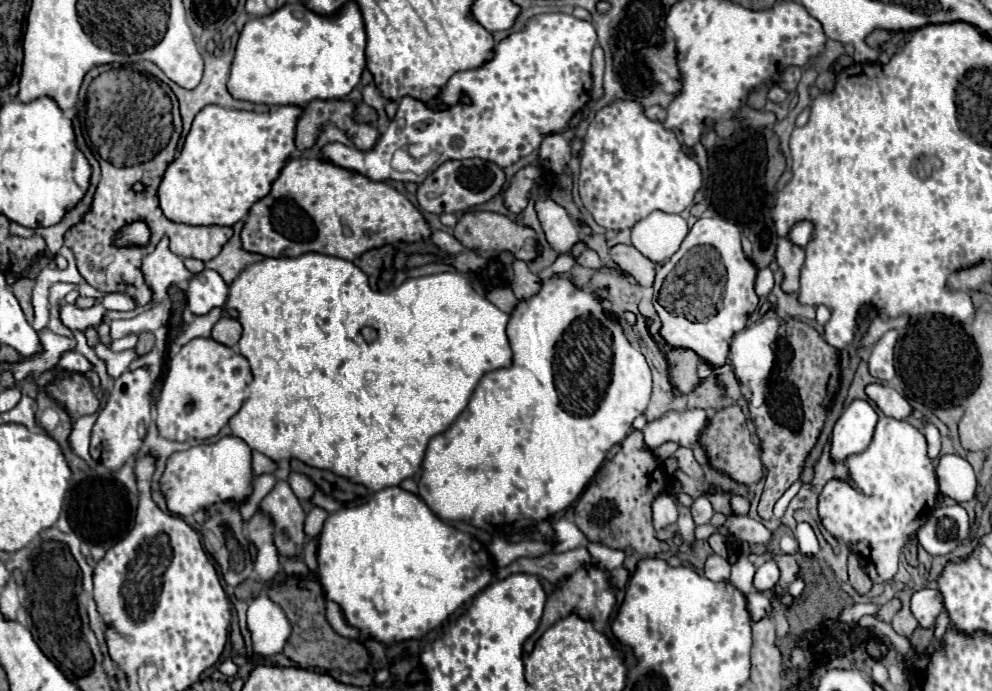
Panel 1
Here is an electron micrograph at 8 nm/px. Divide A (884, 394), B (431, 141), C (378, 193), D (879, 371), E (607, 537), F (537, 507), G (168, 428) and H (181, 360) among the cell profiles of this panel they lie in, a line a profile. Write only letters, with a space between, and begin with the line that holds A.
A
B
C
D
E
F
G H

